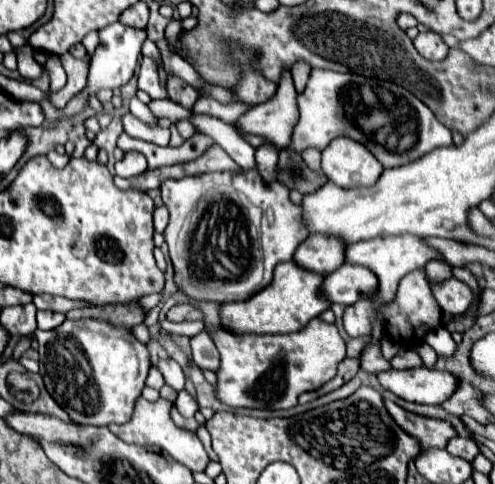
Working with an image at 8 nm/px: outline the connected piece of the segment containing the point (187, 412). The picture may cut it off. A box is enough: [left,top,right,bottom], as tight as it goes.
[175,389,199,419]

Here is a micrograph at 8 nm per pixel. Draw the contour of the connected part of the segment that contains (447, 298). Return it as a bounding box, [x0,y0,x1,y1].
[431,277,473,315]

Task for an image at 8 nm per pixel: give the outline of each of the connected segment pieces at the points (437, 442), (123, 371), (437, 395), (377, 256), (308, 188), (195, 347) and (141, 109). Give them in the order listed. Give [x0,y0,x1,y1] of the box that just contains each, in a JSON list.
[[385,401,457,451],[35,319,149,425],[377,369,455,405],[345,237,441,305],[277,147,327,195],[191,331,219,373],[131,97,159,125]]

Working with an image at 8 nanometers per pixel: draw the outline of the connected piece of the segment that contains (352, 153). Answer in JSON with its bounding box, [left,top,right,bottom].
[321,137,383,189]

